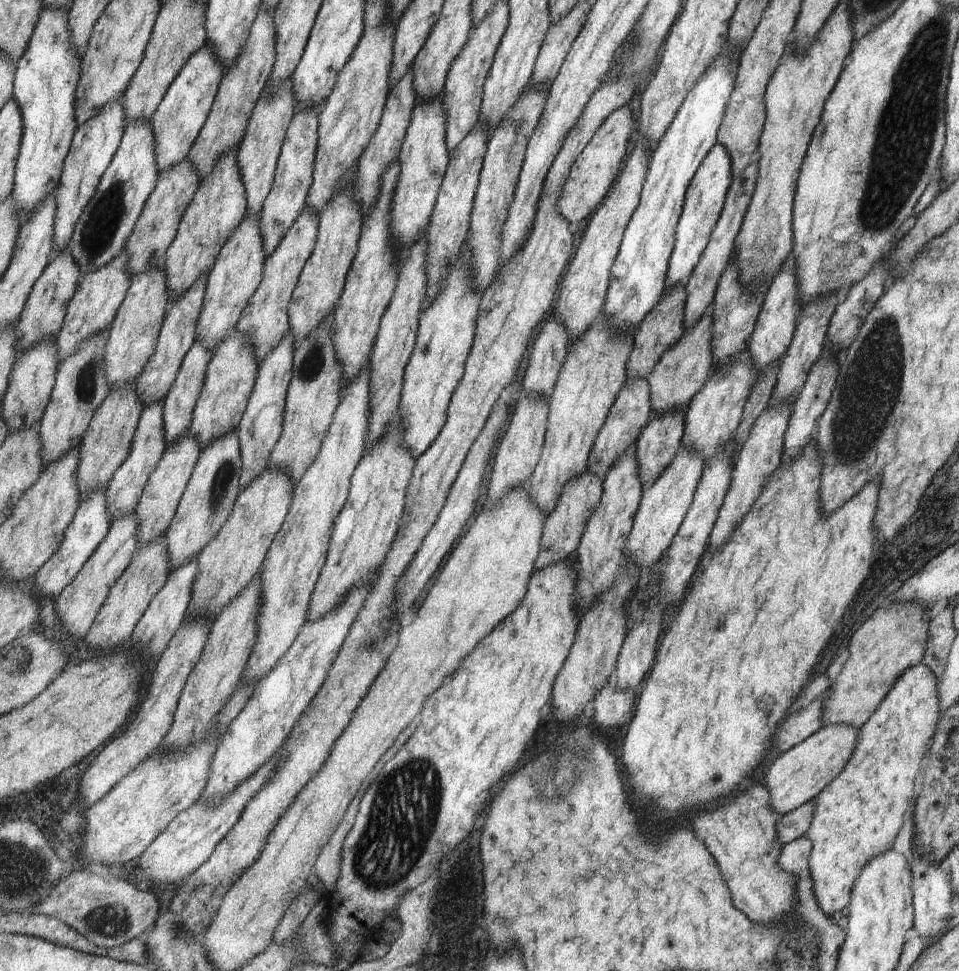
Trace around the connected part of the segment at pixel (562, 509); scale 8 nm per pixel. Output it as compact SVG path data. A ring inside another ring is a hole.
M589 470L579 479L573 479L566 485L560 504L545 521L541 552L536 560L537 571L544 571L546 568L565 561L571 552L575 552L580 547L581 539L588 528L589 519L600 506L603 494L604 482L597 475L592 475Z

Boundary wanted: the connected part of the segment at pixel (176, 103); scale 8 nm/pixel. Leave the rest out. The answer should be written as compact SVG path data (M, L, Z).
M206 44L189 59L180 75L169 87L164 102L160 104L150 122L155 135L156 163L160 174L161 171L168 171L188 158L212 111L214 100L220 90L223 76L225 76L223 67L224 65L216 57L212 47Z

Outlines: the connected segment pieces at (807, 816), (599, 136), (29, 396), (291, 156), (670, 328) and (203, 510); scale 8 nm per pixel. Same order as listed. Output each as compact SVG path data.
M813 799L808 800L780 816L776 822L776 834L781 846L805 834L812 819L814 804Z
M628 105L619 108L603 123L600 130L582 152L572 168L568 182L565 185L564 194L561 195L558 209L570 222L587 222L591 214L595 214L595 208L602 204L605 196L609 194L611 186L615 184L625 154L629 152L629 140L633 136L633 114Z
M55 337L42 341L39 345L23 352L13 367L8 391L2 402L2 417L8 424L9 434L31 428L44 418L44 412L52 398L58 377L58 368L61 364L56 357L58 351L56 338L55 340L53 338Z
M323 106L315 107L311 111L301 111L293 117L291 126L280 154L280 162L276 170L276 182L264 210L260 214L260 231L264 242L264 253L267 259L284 242L285 236L297 219L304 214L308 202L308 192L314 181L314 168L319 140L320 114Z
M677 287L673 291L666 289L666 294L661 302L652 310L648 318L636 332L634 347L628 362L628 380L647 379L664 354L676 346L684 338L686 330L684 328L684 318L686 315L687 287Z
M237 429L223 439L216 440L211 447L201 452L175 518L166 532L171 572L197 559L220 534L220 530L234 511L236 500L240 498L242 488L240 478L243 468Z

